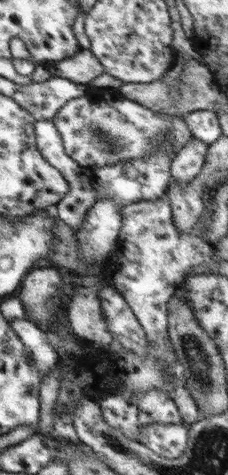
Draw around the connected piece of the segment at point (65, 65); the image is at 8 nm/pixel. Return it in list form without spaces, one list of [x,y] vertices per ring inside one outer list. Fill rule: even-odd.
[[[87,49],[81,50],[75,53],[75,55],[72,57],[59,60],[58,62],[49,62],[37,65],[44,65],[45,68],[50,71],[53,77],[67,79],[72,83],[85,84],[88,87],[91,81],[104,73],[103,65],[99,63],[99,59],[95,58],[93,53],[90,53],[90,51]]]

